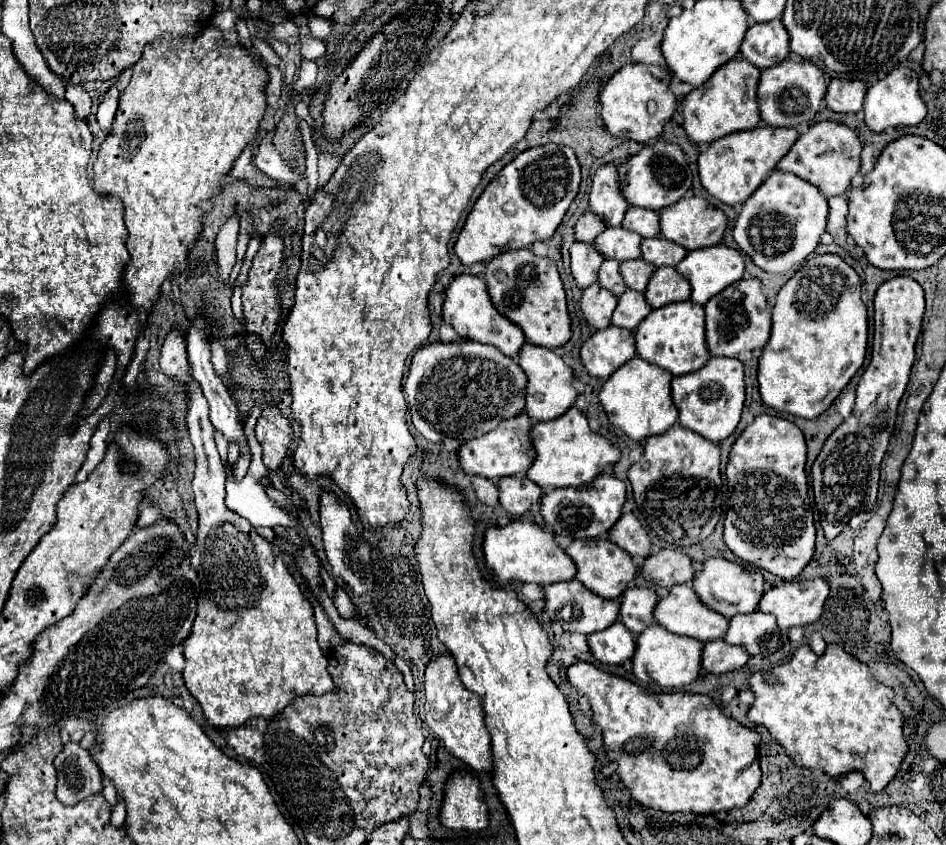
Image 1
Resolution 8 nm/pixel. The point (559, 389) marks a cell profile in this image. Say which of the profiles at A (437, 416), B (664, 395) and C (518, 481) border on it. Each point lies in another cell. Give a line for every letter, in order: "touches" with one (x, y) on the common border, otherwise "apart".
A: touches (526, 382)
B: apart
C: apart

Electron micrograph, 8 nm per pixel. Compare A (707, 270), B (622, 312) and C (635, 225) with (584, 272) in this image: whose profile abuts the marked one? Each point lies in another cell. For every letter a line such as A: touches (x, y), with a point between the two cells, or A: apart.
A: apart
B: apart
C: apart

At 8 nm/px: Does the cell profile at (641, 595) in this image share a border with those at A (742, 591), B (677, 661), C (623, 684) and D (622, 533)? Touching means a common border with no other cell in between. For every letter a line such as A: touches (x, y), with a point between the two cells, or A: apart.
A: apart
B: touches (644, 628)
C: apart
D: apart

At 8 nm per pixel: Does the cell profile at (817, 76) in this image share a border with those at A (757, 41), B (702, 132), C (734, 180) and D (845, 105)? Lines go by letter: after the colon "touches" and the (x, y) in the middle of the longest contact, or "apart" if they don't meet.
A: touches (776, 63)
B: touches (756, 98)
C: touches (780, 126)
D: touches (825, 93)

